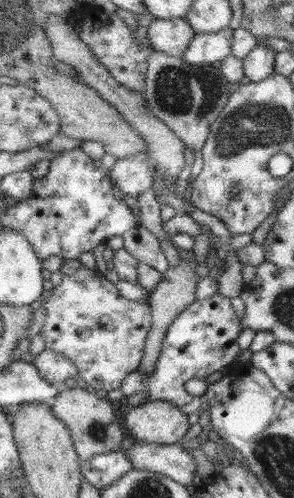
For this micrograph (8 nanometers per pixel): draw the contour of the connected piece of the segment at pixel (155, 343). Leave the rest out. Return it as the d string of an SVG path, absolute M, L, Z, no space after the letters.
M180 261L178 266L169 269L164 272L161 281L150 291L150 298L147 303L151 308L151 317L153 323L151 329L148 331L147 339L144 347L144 356L142 362L139 364L138 371L143 372L145 375L151 375L155 369L155 362L158 360L159 350L163 338L166 334L166 329L170 326L170 323L178 316L182 309L185 309L189 304L192 304L197 300L196 298L196 287L198 275L194 273L197 266L197 262L194 261Z

